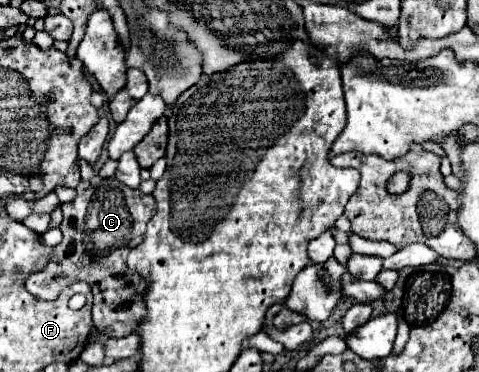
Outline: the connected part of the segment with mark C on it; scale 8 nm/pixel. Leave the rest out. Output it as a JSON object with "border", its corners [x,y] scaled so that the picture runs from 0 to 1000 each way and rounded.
{"border":[[[217,478],[209,500],[163,516],[150,543],[129,548],[134,586],[129,586],[125,618],[129,618],[134,640],[125,656],[113,661],[117,694],[100,710],[100,726],[88,726],[84,737],[71,737],[67,747],[58,747],[58,758],[54,758],[58,785],[71,790],[75,801],[109,806],[109,801],[117,801],[117,790],[125,790],[129,769],[138,769],[142,758],[180,753],[192,769],[192,790],[196,790],[196,823],[192,823],[196,876],[234,909],[276,898],[284,887],[284,866],[292,866],[292,855],[301,855],[301,801],[296,801],[301,753],[263,720],[263,688],[267,688],[267,672],[276,672],[280,661],[288,661],[301,645],[301,618],[305,618],[305,602],[317,586],[322,565],[326,565],[326,543],[313,522],[296,522],[292,511],[267,505],[263,495],[255,495],[242,478]]]}

